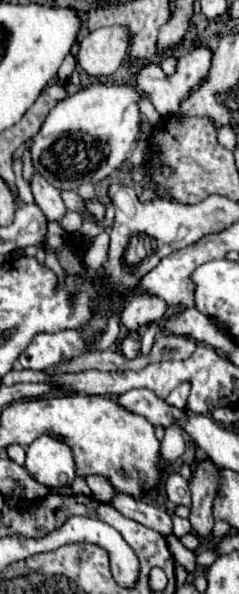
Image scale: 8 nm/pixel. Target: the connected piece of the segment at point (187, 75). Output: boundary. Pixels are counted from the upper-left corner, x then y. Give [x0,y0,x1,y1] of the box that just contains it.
[133,48,211,118]

